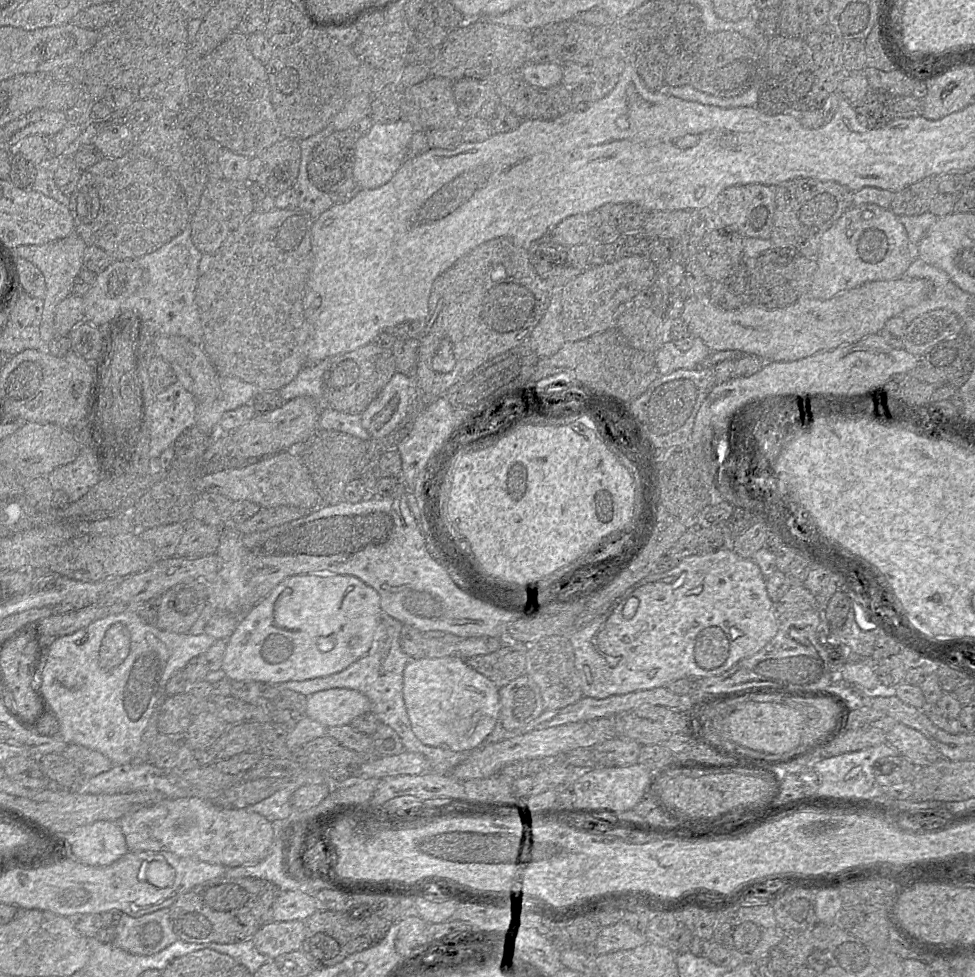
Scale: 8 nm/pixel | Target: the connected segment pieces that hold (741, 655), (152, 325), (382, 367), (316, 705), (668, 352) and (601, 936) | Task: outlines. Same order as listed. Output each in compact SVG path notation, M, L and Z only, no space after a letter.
M724 546L715 552L691 555L683 558L673 569L663 573L649 573L616 598L608 610L587 626L569 636L574 649L574 664L581 682L584 697L604 699L613 695L625 695L632 692L666 687L669 683L681 679L703 679L720 675L740 660L759 652L777 633L779 621L775 603L768 596L765 577L759 566L751 558L739 556L730 546Z
M189 224L178 236L156 251L137 259L123 259L136 261L145 272L145 283L122 303L121 314L131 311L138 315L143 323L142 329L153 330L155 337L157 335L182 336L203 348L203 330L198 307L195 302L196 287L199 278L199 263L203 255L193 244L191 226Z
M372 343L324 360L329 360L329 368L322 378L325 402L329 408L347 414L361 415L397 372L392 349Z
M328 689L306 696L305 716L326 728L349 725L351 721L370 711L369 699L356 690Z
M699 337L687 351L679 350L674 342L666 341L655 353L655 362L659 375L665 375L677 369L694 369L710 353L710 349Z
M625 922L602 927L595 941L595 955L634 949L647 943L645 935L635 932Z

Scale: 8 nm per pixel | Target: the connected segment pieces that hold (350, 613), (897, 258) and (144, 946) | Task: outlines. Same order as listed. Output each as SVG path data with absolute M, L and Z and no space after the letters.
M329 571L290 576L239 622L226 640L221 670L231 681L261 684L304 681L341 672L368 652L381 612L378 592L355 576Z
M875 204L852 206L823 234L816 258L817 269L807 296L830 299L871 281L900 278L917 257L918 247L915 248L911 244L904 226L889 208Z
M169 908L141 917L122 914L116 926L114 945L135 955L152 955L178 940L173 931Z

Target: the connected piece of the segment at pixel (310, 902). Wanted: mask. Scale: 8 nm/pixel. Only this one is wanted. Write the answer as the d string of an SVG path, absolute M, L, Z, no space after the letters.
M305 890L282 892L273 903L272 921L305 920L317 911L313 895Z

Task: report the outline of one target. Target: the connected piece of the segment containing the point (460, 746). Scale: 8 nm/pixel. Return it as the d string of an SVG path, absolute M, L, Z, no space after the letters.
M458 655L410 659L403 672L403 699L413 733L425 745L455 752L477 749L492 732L500 714L498 691L491 680L469 667Z

